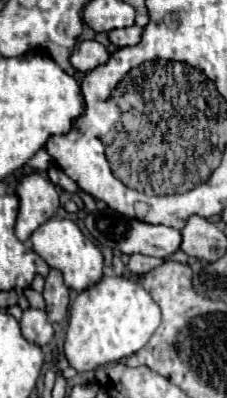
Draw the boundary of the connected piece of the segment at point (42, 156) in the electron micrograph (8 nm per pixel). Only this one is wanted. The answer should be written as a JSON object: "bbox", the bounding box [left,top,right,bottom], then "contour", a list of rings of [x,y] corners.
{"bbox":[27,148,51,172],"contour":[[[41,148],[27,164],[33,168],[33,170],[39,170],[39,172],[47,172],[47,168],[51,166],[51,156],[49,156],[49,152],[45,150],[45,148]]]}

